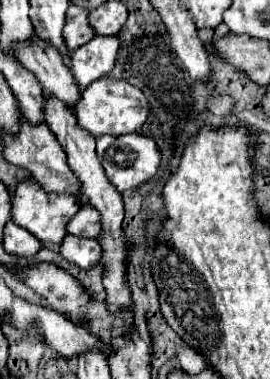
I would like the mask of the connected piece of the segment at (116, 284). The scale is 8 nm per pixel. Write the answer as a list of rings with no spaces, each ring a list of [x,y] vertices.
[[[49,96],[45,106],[43,106],[43,114],[45,114],[45,122],[49,126],[49,130],[55,134],[57,142],[63,146],[65,154],[67,154],[67,164],[69,168],[75,172],[75,176],[81,182],[81,190],[83,194],[89,198],[89,204],[93,208],[99,210],[101,214],[101,232],[99,232],[99,246],[103,248],[103,258],[101,258],[101,266],[103,266],[103,286],[107,292],[105,304],[107,310],[111,314],[119,312],[119,310],[129,310],[133,312],[133,298],[131,298],[131,288],[127,284],[125,278],[125,260],[127,260],[127,248],[123,244],[123,236],[121,236],[121,222],[123,222],[123,198],[121,194],[115,190],[115,186],[111,186],[111,182],[107,182],[107,176],[103,174],[103,168],[99,166],[99,158],[95,154],[95,136],[87,134],[87,130],[79,130],[77,126],[77,118],[73,114],[73,110],[59,102],[55,96]]]

